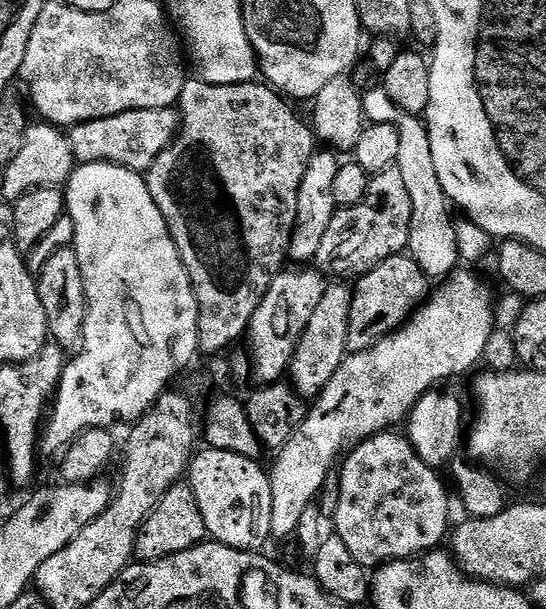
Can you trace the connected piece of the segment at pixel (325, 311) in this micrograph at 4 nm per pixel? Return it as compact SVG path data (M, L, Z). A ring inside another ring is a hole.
M343 284L328 285L321 296L317 308L313 308L313 316L309 316L309 324L305 324L305 332L297 344L291 357L289 382L296 395L304 400L318 398L320 392L333 380L333 372L341 368L343 359L347 357L347 316L351 301L351 290Z

